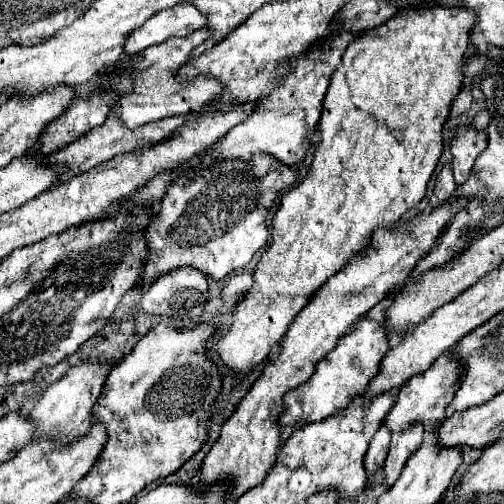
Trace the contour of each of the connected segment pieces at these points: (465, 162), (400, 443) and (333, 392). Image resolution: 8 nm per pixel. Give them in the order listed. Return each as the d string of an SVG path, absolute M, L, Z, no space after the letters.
M464 126L456 132L456 136L450 142L450 152L452 152L452 172L458 186L468 180L474 160L480 156L486 144L488 144L486 132L474 130L472 126Z
M414 424L414 428L406 428L406 432L394 432L392 434L390 452L388 452L388 458L386 458L386 464L384 464L388 486L392 486L398 480L398 476L400 476L406 460L422 444L424 430L426 428L422 428L422 424Z
M364 316L346 336L342 336L334 350L330 350L318 364L310 380L300 384L298 388L290 390L284 396L284 412L280 414L282 426L292 426L296 420L310 420L318 422L334 412L346 408L352 402L354 394L366 392L366 384L374 378L374 372L378 372L378 364L382 362L382 356L388 352L388 336L384 324Z

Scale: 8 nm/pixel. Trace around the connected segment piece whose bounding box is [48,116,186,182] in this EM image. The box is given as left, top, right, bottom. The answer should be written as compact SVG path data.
M108 116L106 124L90 130L86 136L82 136L80 140L68 144L66 148L54 152L48 162L50 164L66 164L68 172L62 174L60 182L66 182L70 180L72 176L76 176L78 172L88 172L90 168L94 166L100 166L102 162L108 162L112 160L114 156L118 156L120 152L132 152L136 148L142 148L142 146L150 146L150 144L156 144L164 138L168 138L174 130L178 130L182 124L186 122L186 116L172 116L172 118L164 118L164 120L158 120L158 122L150 122L150 124L144 124L142 128L136 128L136 130L130 130L130 128L122 128L122 124L118 124L118 120L114 120L114 116Z

